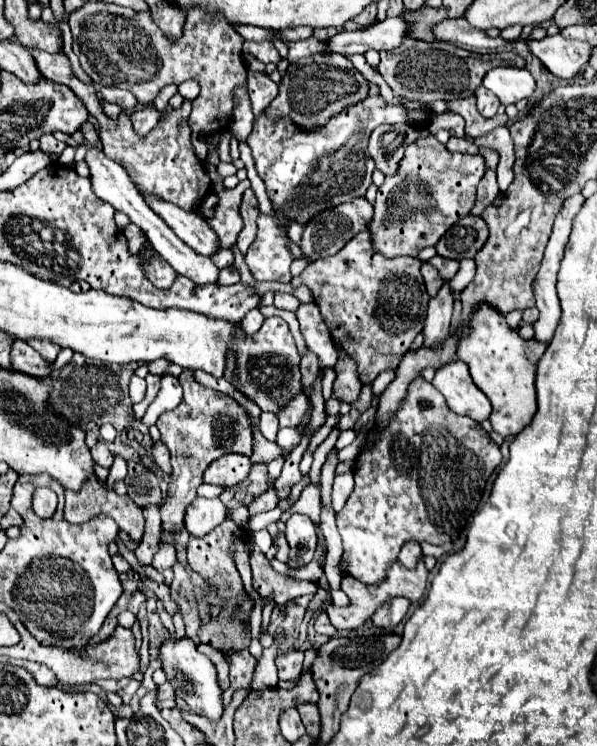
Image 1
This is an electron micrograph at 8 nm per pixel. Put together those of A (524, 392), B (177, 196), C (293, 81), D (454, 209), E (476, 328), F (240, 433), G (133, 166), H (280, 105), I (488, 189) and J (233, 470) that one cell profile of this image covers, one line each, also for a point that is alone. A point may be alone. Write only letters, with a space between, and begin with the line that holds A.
A E
B G
C H
D
F
I
J

